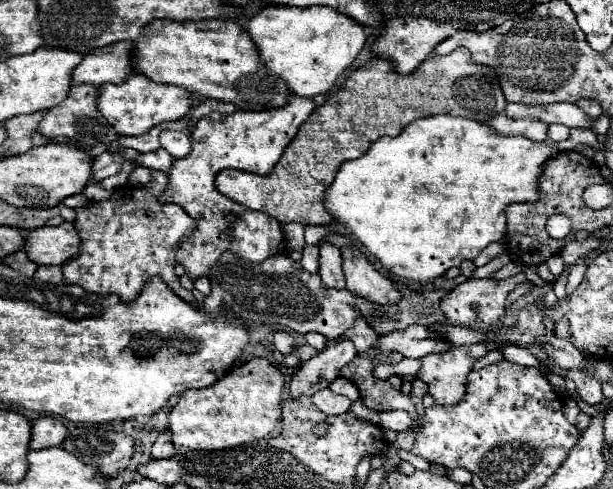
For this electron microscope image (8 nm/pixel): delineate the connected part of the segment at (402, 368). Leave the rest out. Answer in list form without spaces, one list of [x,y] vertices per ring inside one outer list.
[[[404,357],[400,363],[394,365],[396,369],[396,375],[410,375],[410,377],[416,377],[418,369],[420,369],[420,361],[418,359],[408,359]]]

